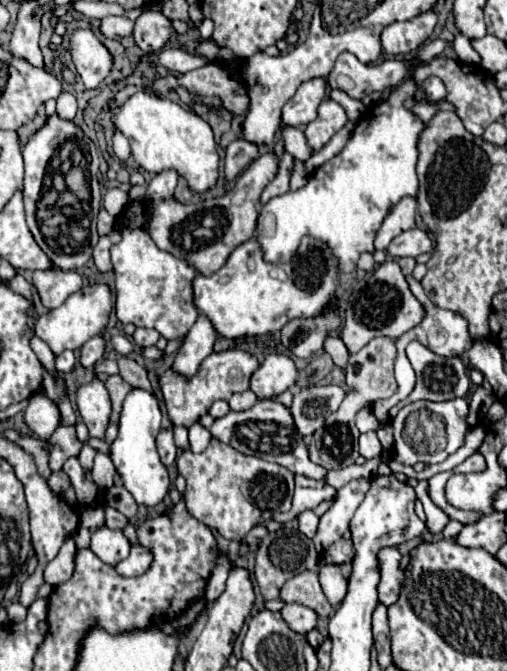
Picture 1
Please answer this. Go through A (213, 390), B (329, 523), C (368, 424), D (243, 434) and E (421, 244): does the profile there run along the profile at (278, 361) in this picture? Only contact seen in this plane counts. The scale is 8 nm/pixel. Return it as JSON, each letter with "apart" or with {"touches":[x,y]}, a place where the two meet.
{"A":{"touches":[251,375]},"B":"apart","C":"apart","D":{"touches":[266,399]},"E":"apart"}

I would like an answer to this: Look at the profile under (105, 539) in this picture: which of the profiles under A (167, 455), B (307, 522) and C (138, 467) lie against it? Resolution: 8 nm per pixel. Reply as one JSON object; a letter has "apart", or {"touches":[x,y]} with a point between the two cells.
{"A":"apart","B":"apart","C":"apart"}

